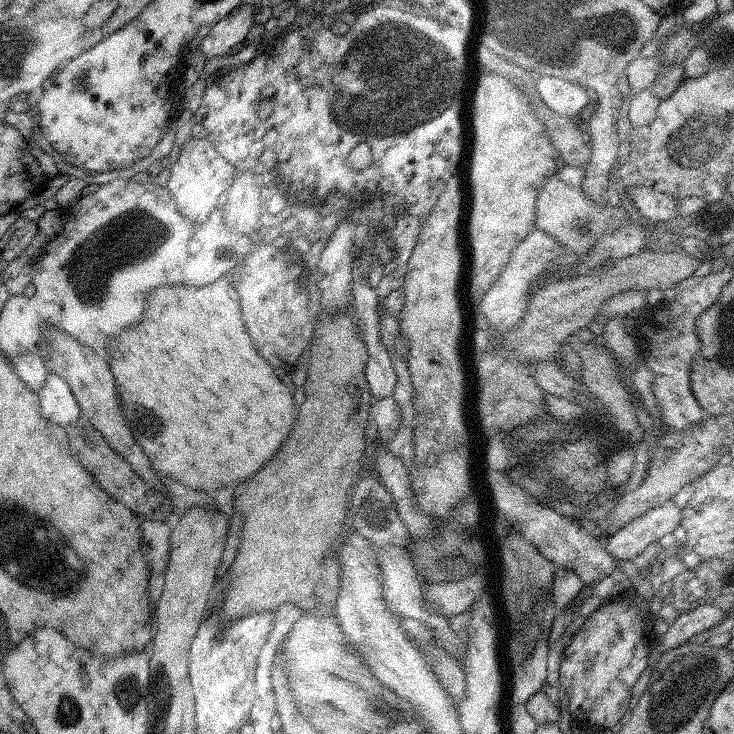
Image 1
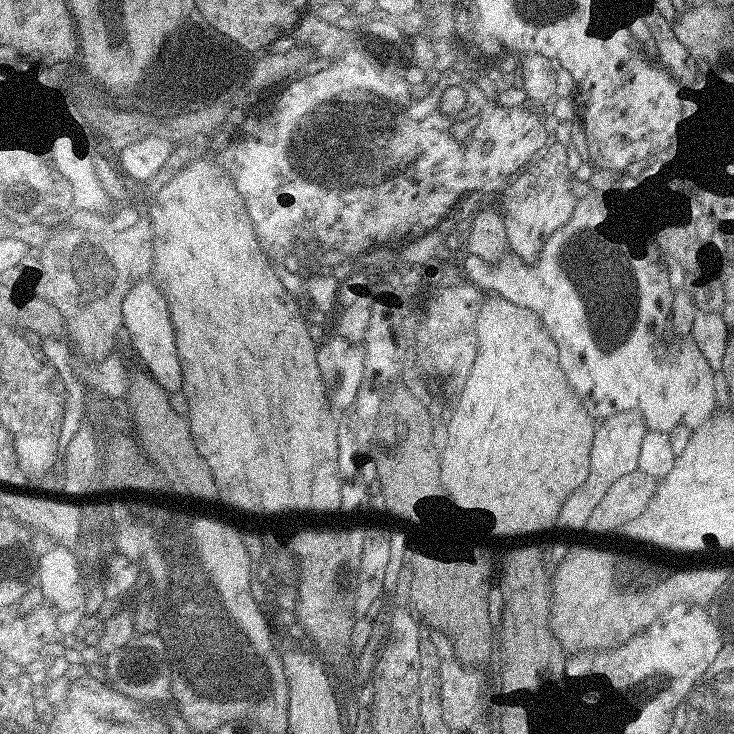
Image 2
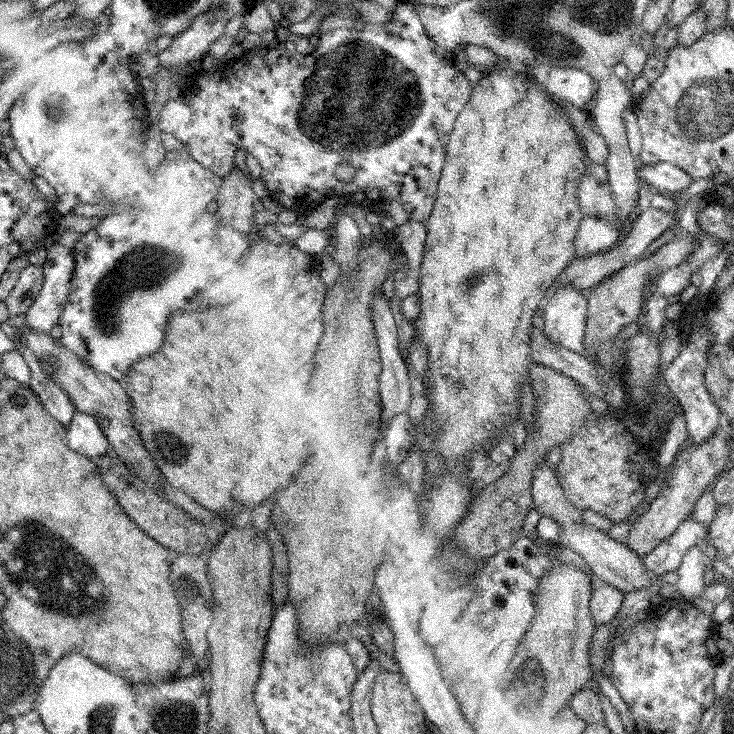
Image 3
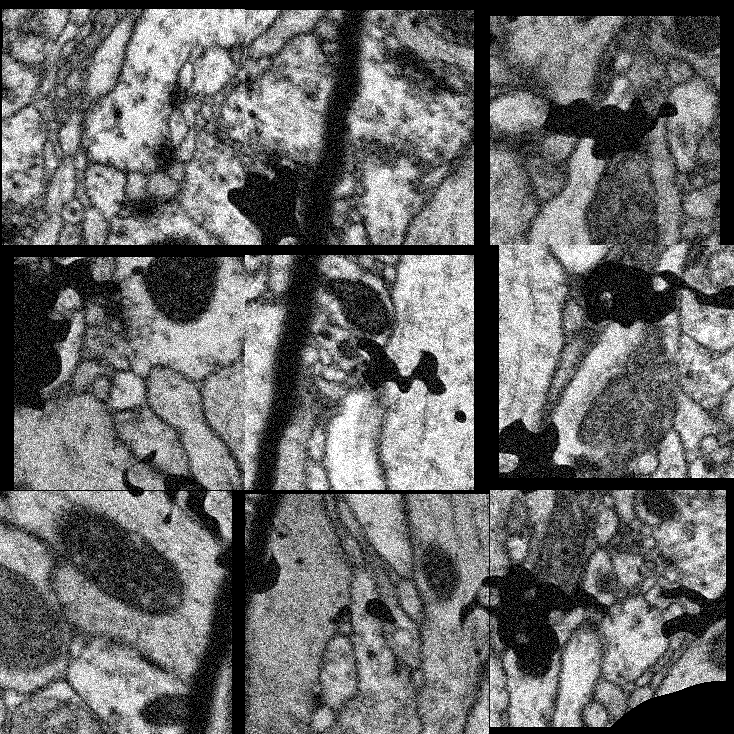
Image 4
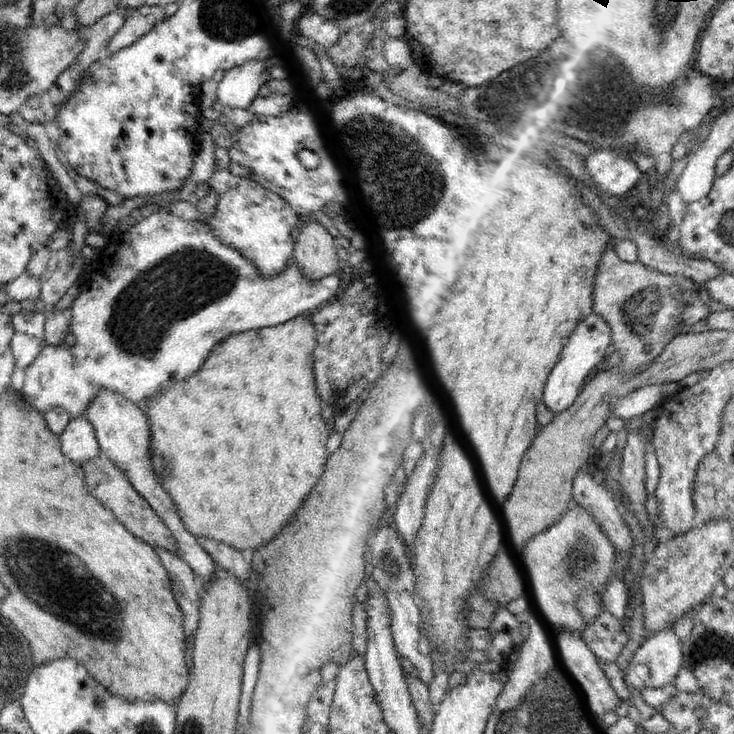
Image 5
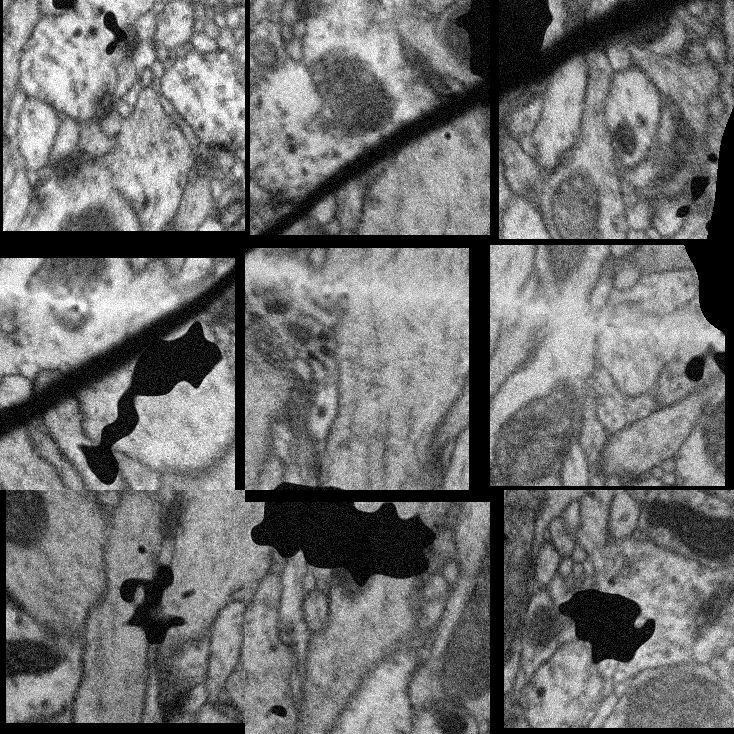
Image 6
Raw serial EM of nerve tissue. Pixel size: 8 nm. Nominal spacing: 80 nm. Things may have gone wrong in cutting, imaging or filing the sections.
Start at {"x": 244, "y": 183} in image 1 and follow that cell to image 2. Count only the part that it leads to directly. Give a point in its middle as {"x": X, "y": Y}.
{"x": 487, "y": 238}

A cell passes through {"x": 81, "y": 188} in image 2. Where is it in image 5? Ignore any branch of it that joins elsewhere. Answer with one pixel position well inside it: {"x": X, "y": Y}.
{"x": 696, "y": 182}

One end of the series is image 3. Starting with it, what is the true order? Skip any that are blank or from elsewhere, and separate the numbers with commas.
3, 1, 5, 2, 6, 4

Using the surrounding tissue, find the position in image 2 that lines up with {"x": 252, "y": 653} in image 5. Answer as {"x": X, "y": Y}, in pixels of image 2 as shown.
{"x": 494, "y": 592}

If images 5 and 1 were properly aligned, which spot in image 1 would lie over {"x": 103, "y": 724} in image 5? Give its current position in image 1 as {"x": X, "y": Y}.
{"x": 86, "y": 693}

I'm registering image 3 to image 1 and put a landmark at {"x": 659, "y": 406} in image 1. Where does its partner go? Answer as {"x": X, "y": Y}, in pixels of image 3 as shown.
{"x": 678, "y": 400}

